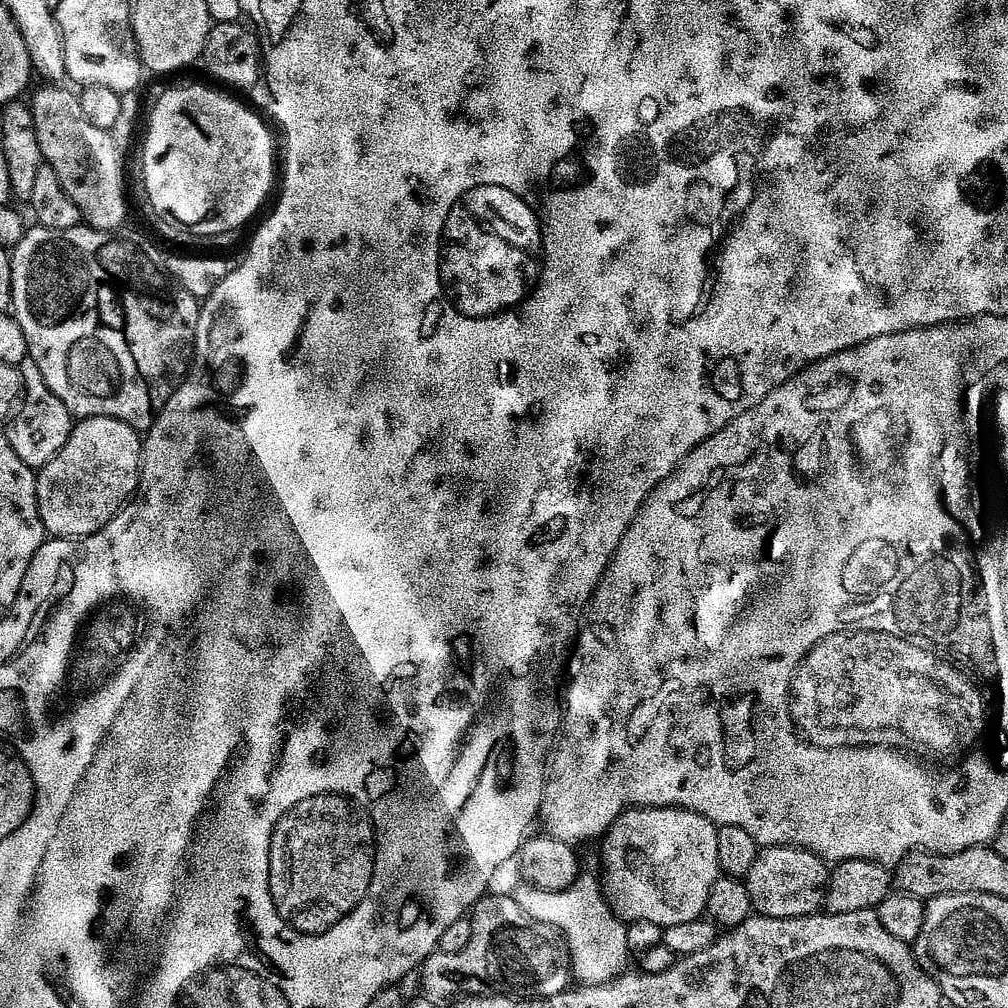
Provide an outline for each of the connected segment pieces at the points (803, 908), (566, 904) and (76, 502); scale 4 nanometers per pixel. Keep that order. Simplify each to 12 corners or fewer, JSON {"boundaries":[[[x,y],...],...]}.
{"boundaries":[[[761,848],[746,878],[753,909],[817,915],[829,865],[805,848]],[[599,883],[525,887],[520,905],[563,932],[581,985],[630,959],[625,921]],[[81,419],[38,472],[45,533],[102,531],[137,495],[141,433]]]}

